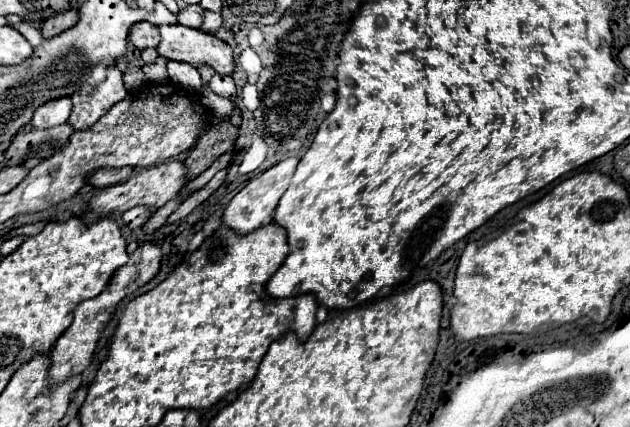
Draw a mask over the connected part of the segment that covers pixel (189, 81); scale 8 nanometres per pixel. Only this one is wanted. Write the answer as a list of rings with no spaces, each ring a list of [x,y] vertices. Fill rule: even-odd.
[[[168,62],[168,74],[170,74],[170,80],[174,84],[178,84],[180,88],[184,88],[184,90],[198,90],[202,86],[200,74],[198,74],[198,70],[194,66]]]

